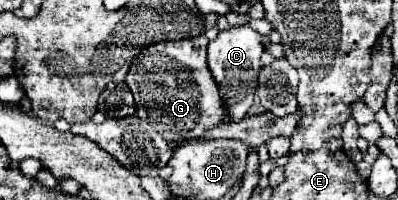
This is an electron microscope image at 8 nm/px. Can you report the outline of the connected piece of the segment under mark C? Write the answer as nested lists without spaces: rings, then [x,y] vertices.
[[[245,23],[231,27],[227,31],[221,31],[219,37],[209,43],[207,65],[209,65],[209,71],[215,79],[215,83],[221,89],[219,93],[221,93],[221,101],[227,109],[229,123],[239,123],[247,115],[249,107],[253,105],[253,93],[257,89],[257,75],[261,71],[261,61],[259,61],[261,53],[263,53],[261,35]]]

